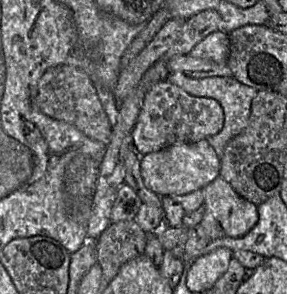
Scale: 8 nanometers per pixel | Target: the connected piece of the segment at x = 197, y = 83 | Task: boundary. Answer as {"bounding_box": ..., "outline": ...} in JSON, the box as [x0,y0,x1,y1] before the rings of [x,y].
{"bounding_box":[166,72,258,159],"outline":[[[174,72],[169,73],[166,80],[176,86],[179,86],[193,96],[213,98],[221,104],[225,116],[224,126],[219,133],[206,138],[209,144],[214,148],[218,157],[221,159],[228,142],[242,132],[242,130],[247,126],[251,114],[252,101],[257,95],[258,90],[240,82],[232,76],[208,76],[197,79],[188,77],[179,72]]]}

